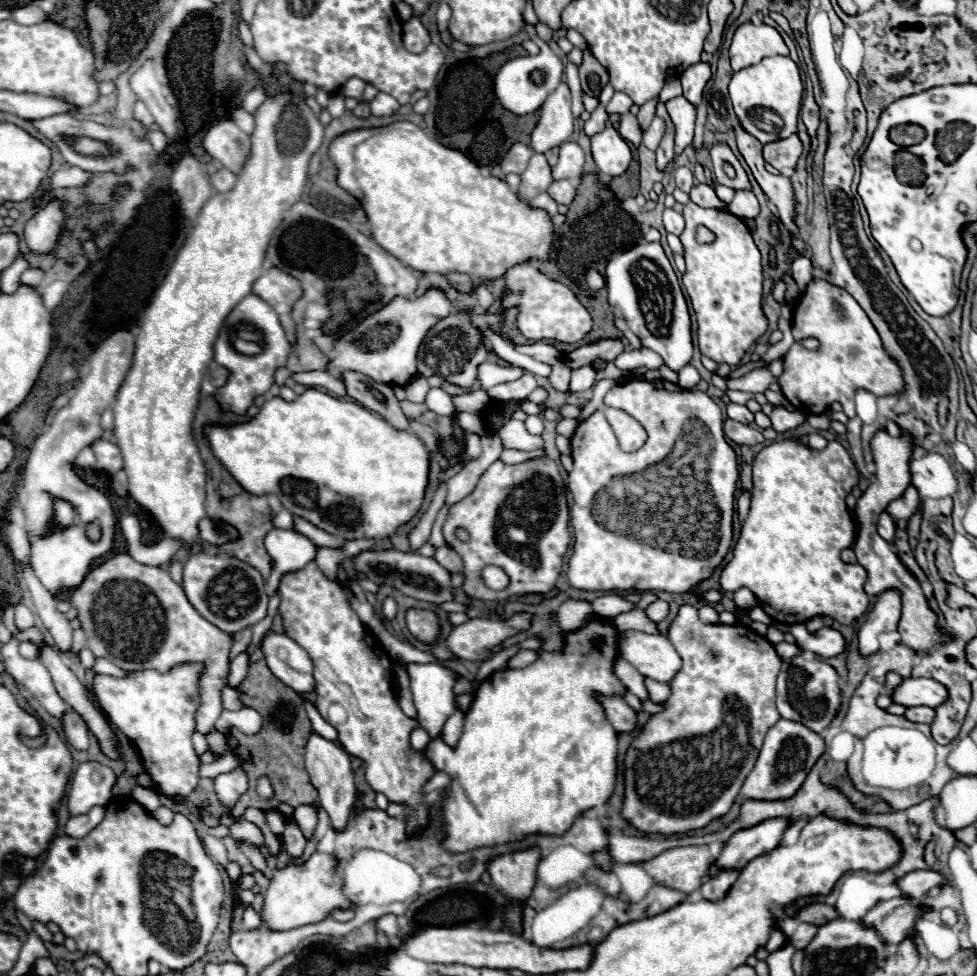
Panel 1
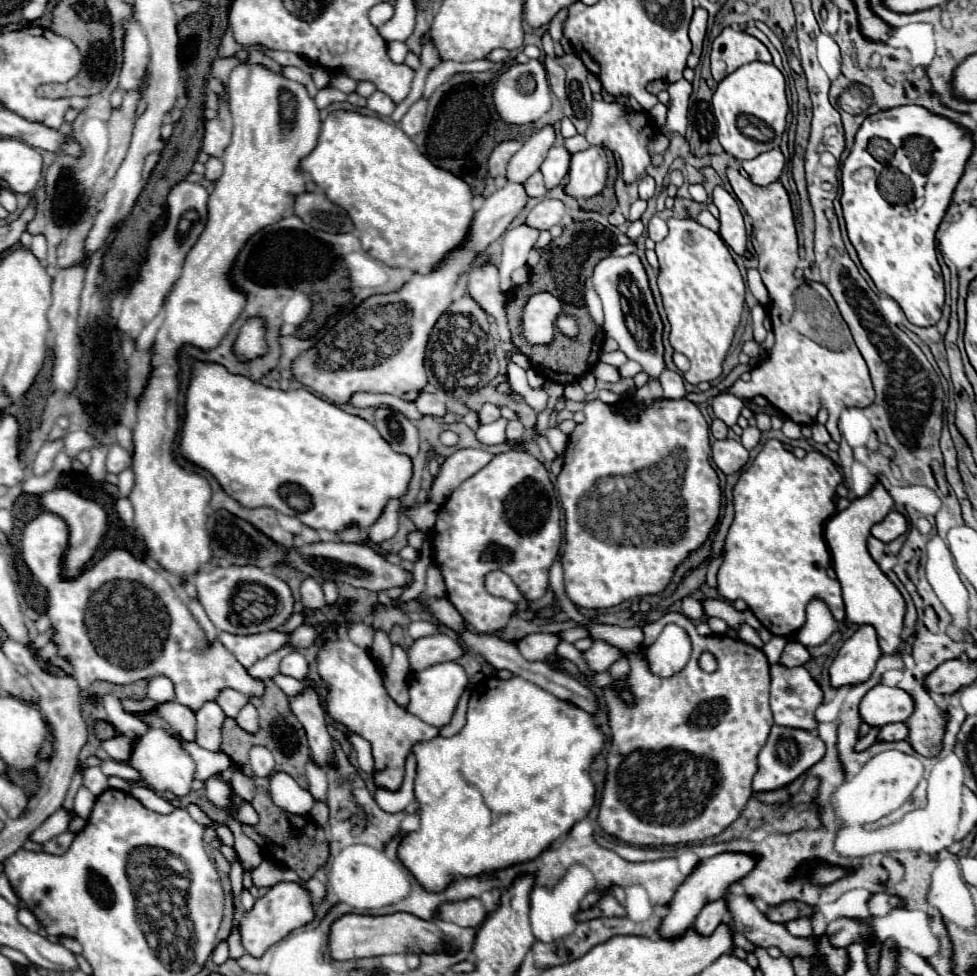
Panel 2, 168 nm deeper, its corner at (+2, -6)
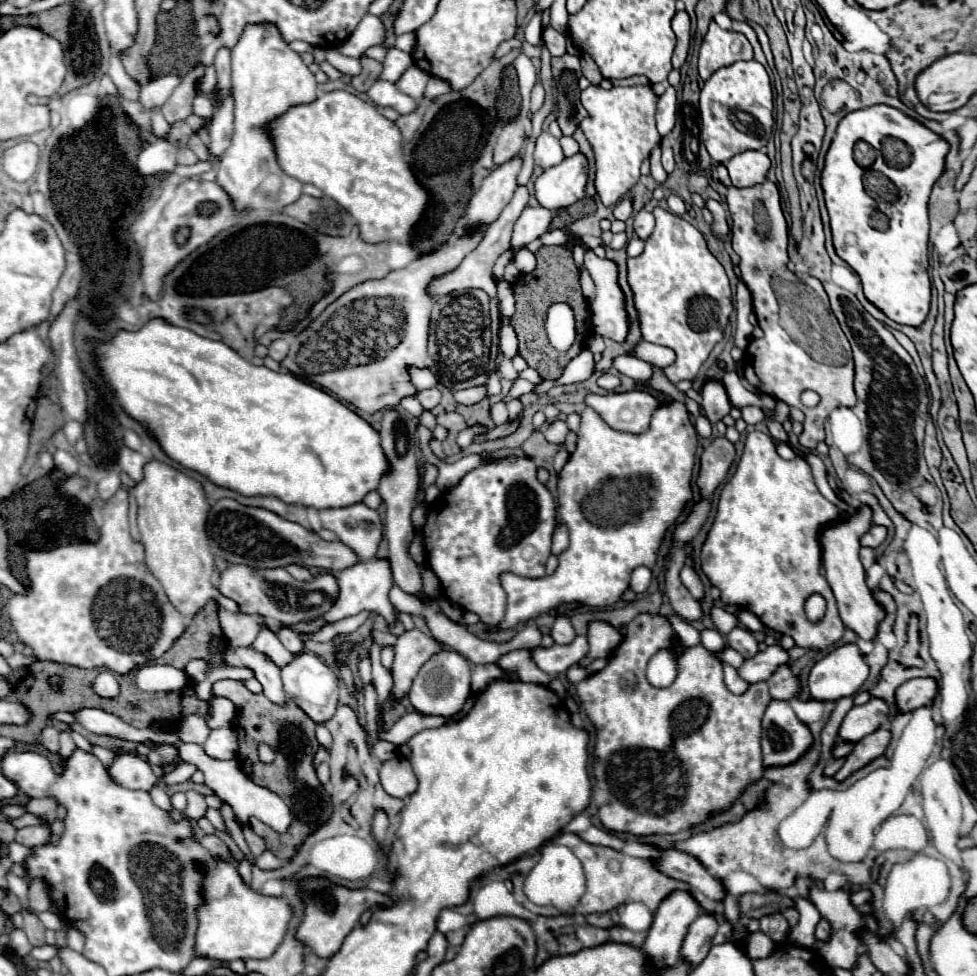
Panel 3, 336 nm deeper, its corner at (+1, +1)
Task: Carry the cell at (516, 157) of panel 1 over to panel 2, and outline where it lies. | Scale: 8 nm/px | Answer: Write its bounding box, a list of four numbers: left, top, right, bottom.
[488,140,522,178]

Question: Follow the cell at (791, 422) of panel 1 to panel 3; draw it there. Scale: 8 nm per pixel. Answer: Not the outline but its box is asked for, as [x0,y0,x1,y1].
[741,407,765,425]

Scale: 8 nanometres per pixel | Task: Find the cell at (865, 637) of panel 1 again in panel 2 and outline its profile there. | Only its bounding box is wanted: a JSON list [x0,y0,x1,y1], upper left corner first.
[830,626,882,688]

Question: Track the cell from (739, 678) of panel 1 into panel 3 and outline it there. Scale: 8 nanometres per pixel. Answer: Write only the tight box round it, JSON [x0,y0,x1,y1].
[577,613,771,835]

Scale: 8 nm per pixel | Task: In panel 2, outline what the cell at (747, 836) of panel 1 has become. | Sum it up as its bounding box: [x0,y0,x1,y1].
[658,854,754,940]

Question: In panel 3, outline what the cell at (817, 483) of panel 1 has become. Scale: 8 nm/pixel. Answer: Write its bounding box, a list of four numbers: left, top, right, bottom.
[703,431,845,649]

